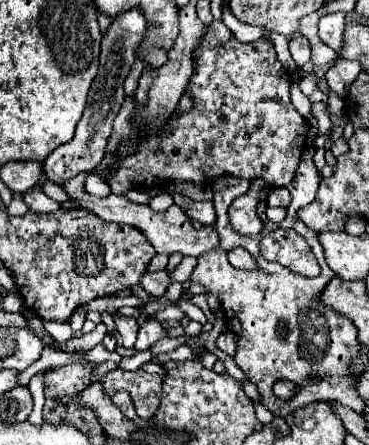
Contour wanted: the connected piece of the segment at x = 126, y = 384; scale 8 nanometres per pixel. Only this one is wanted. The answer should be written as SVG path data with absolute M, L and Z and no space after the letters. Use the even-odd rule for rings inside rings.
M117 368L103 376L103 388L109 396L119 390L129 392L137 416L143 420L151 420L157 414L157 406L161 402L161 376L153 376L143 370L127 372Z

